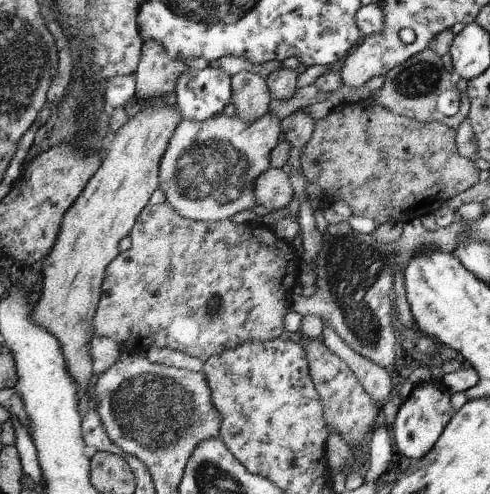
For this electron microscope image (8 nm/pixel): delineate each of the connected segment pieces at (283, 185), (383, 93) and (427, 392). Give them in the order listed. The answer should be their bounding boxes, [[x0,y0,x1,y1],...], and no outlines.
[[253,166,294,211],[372,48,470,130],[390,381,457,462]]

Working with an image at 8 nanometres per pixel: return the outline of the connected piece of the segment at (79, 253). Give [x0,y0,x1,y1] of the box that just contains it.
[30,100,182,400]

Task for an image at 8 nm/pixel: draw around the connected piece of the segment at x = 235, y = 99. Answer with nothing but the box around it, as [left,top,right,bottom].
[231,71,271,123]

